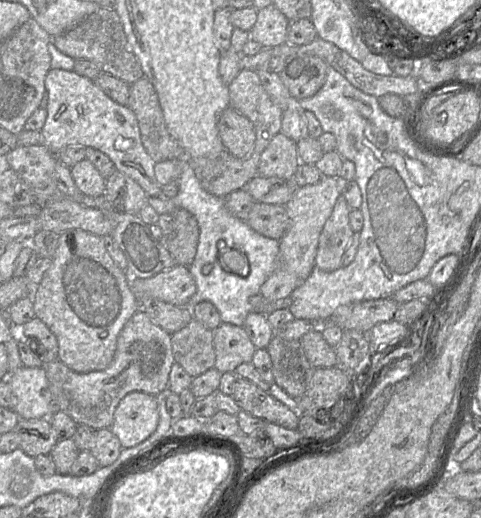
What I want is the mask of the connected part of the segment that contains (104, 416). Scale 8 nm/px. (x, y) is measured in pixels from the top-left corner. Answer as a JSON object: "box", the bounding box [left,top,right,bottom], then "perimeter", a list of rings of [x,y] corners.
{"box":[42,309,174,431],"perimeter":[[[139,309],[120,331],[113,360],[104,370],[77,373],[58,359],[44,363],[42,367],[49,382],[54,411],[63,411],[79,425],[96,431],[111,427],[117,406],[129,393],[143,392],[152,396],[166,393],[174,363],[171,334]]]}

